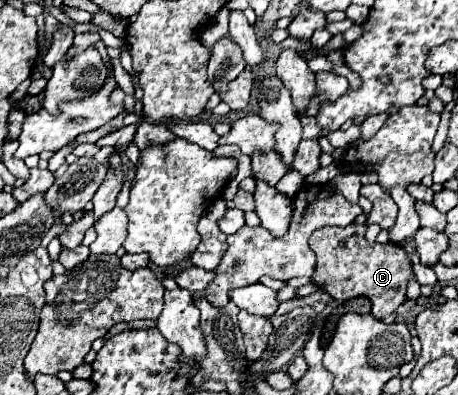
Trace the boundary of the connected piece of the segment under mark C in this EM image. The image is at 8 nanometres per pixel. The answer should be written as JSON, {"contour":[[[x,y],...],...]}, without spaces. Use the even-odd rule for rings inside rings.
{"contour":[[[350,223],[346,227],[322,227],[310,235],[310,249],[316,253],[316,271],[312,281],[332,299],[348,301],[366,295],[372,301],[374,317],[388,317],[406,301],[408,281],[414,277],[410,257],[394,243],[368,243],[364,237],[366,225]]]}

